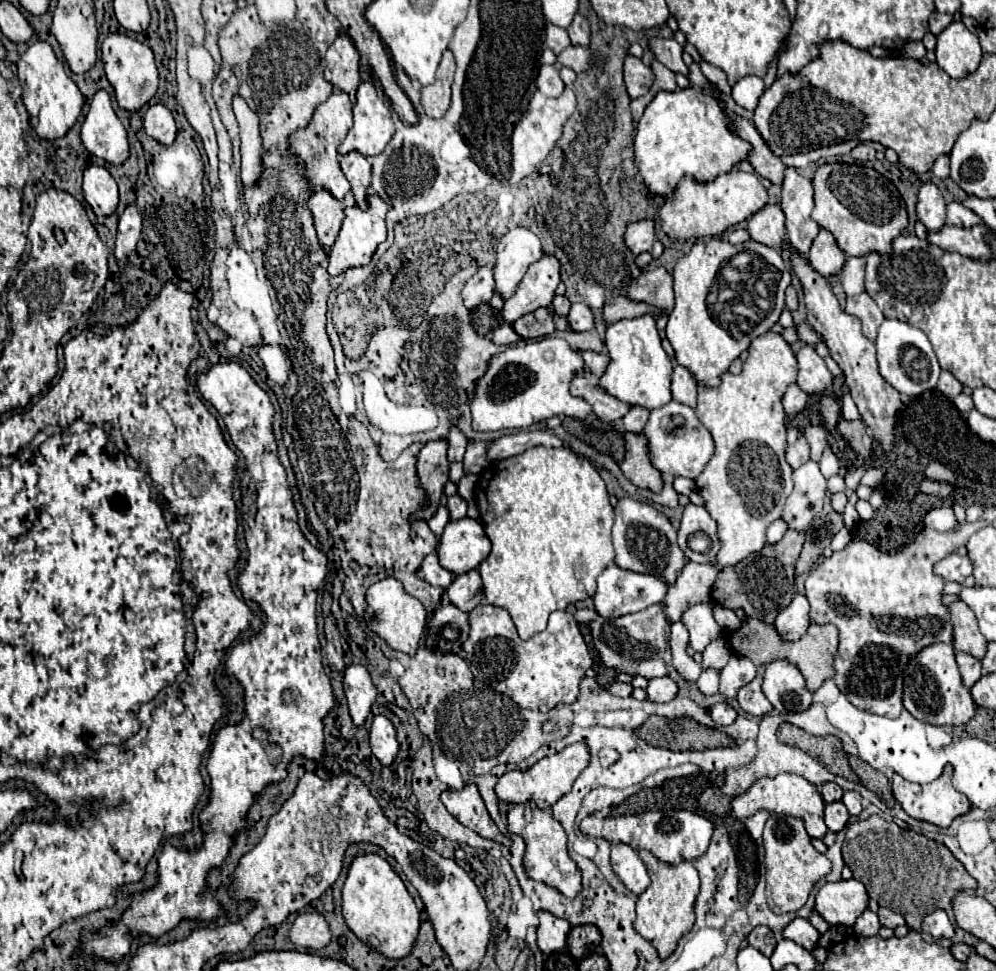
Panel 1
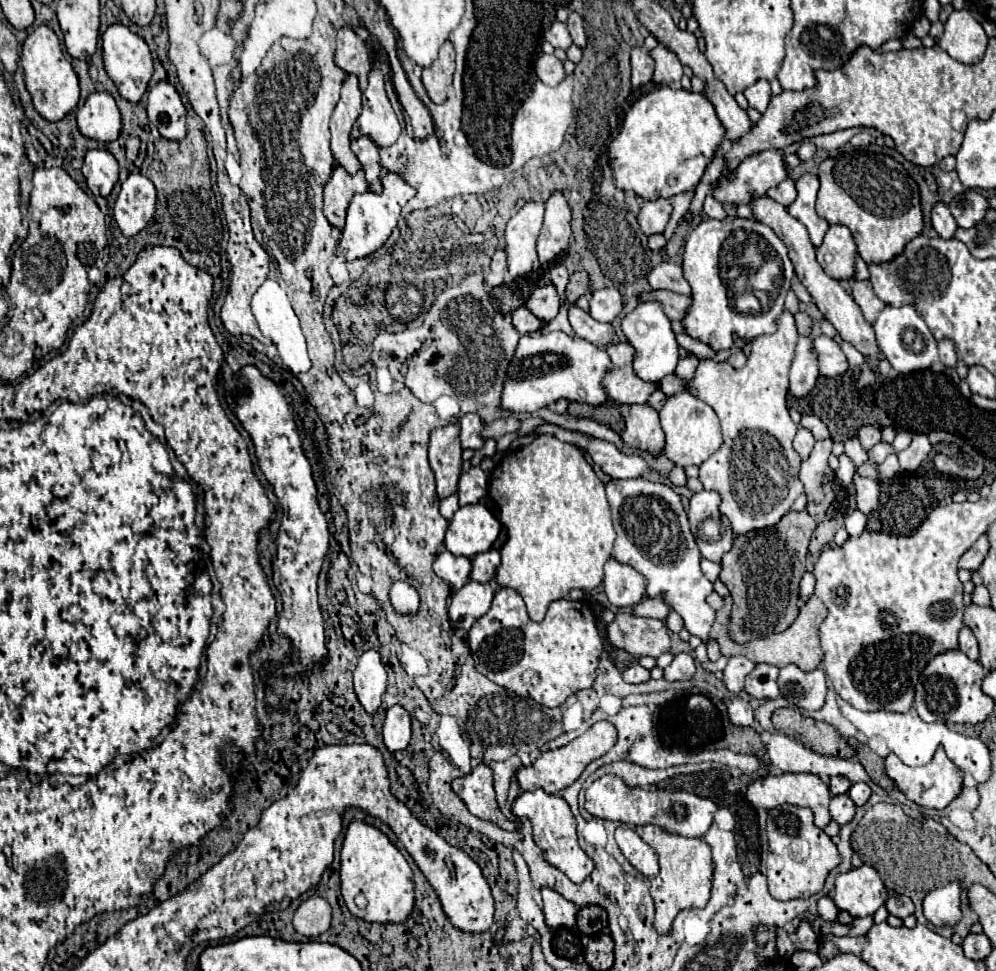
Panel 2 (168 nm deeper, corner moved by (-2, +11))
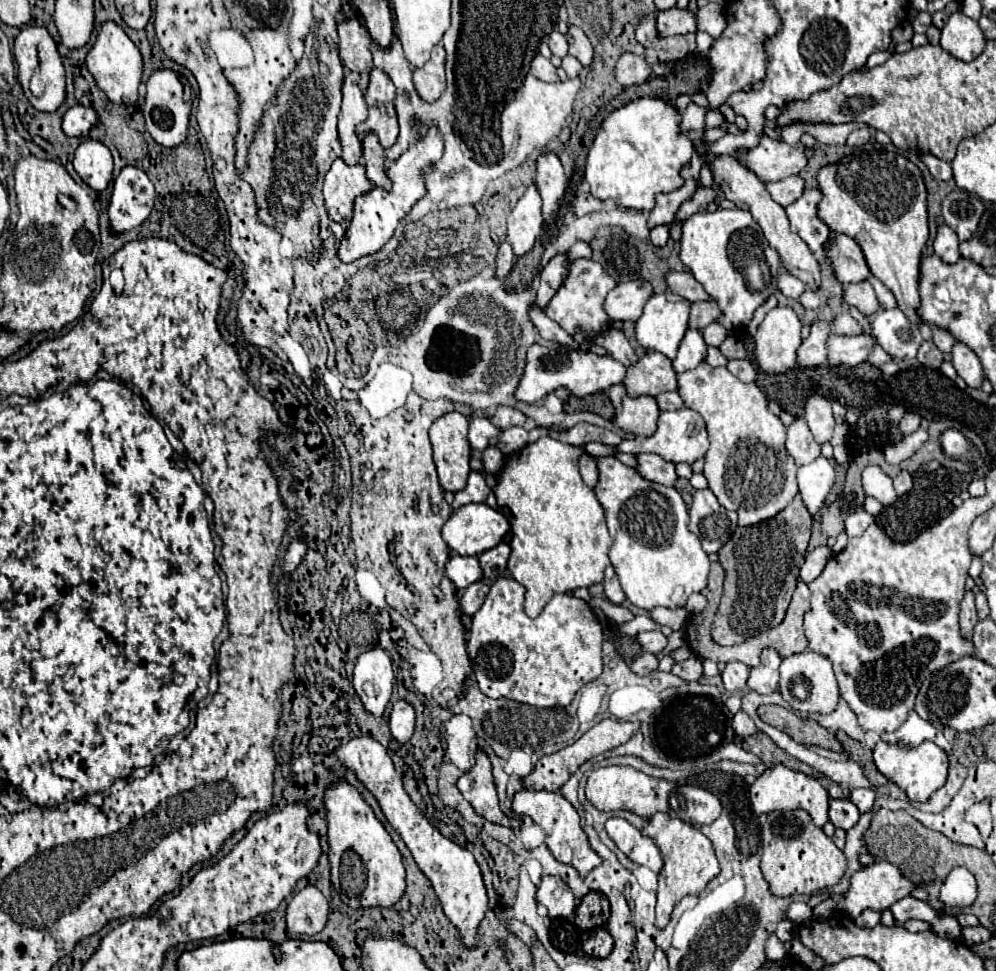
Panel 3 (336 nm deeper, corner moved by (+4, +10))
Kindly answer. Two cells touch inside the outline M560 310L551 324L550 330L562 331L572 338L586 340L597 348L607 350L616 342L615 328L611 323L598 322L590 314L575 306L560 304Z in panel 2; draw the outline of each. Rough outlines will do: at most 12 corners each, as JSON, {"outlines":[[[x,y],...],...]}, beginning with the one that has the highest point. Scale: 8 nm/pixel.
{"outlines":[[[560,304],[560,310],[551,324],[550,330],[562,331],[576,337],[568,320],[568,304]],[[578,306],[568,320],[577,339],[604,350],[616,342],[611,323],[598,322]]]}

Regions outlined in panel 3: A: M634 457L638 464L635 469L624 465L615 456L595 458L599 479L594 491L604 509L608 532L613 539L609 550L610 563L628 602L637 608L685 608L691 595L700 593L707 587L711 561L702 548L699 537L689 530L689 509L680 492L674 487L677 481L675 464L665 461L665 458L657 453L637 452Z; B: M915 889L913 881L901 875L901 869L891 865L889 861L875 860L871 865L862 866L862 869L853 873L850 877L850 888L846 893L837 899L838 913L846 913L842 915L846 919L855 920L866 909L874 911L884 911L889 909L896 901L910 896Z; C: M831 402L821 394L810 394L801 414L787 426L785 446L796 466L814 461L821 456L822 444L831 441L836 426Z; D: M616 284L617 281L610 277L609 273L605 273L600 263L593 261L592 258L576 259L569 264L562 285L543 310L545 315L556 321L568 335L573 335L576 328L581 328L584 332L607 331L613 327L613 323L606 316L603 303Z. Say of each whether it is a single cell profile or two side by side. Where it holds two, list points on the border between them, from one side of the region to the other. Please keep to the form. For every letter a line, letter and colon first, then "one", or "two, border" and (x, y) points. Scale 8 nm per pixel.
A: two, border (636, 468), (636, 471), (647, 480), (666, 486), (673, 486)
B: one
C: two, border (801, 413), (811, 435), (821, 445)
D: one

